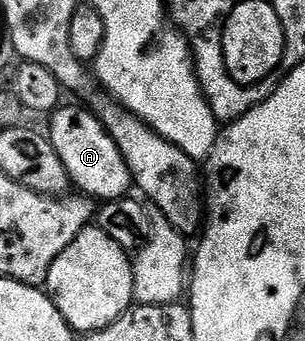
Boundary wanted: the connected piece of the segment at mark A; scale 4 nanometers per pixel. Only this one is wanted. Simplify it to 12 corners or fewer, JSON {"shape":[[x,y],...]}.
{"shape":[[90,109],[50,115],[49,137],[74,189],[124,197],[133,183]]}

